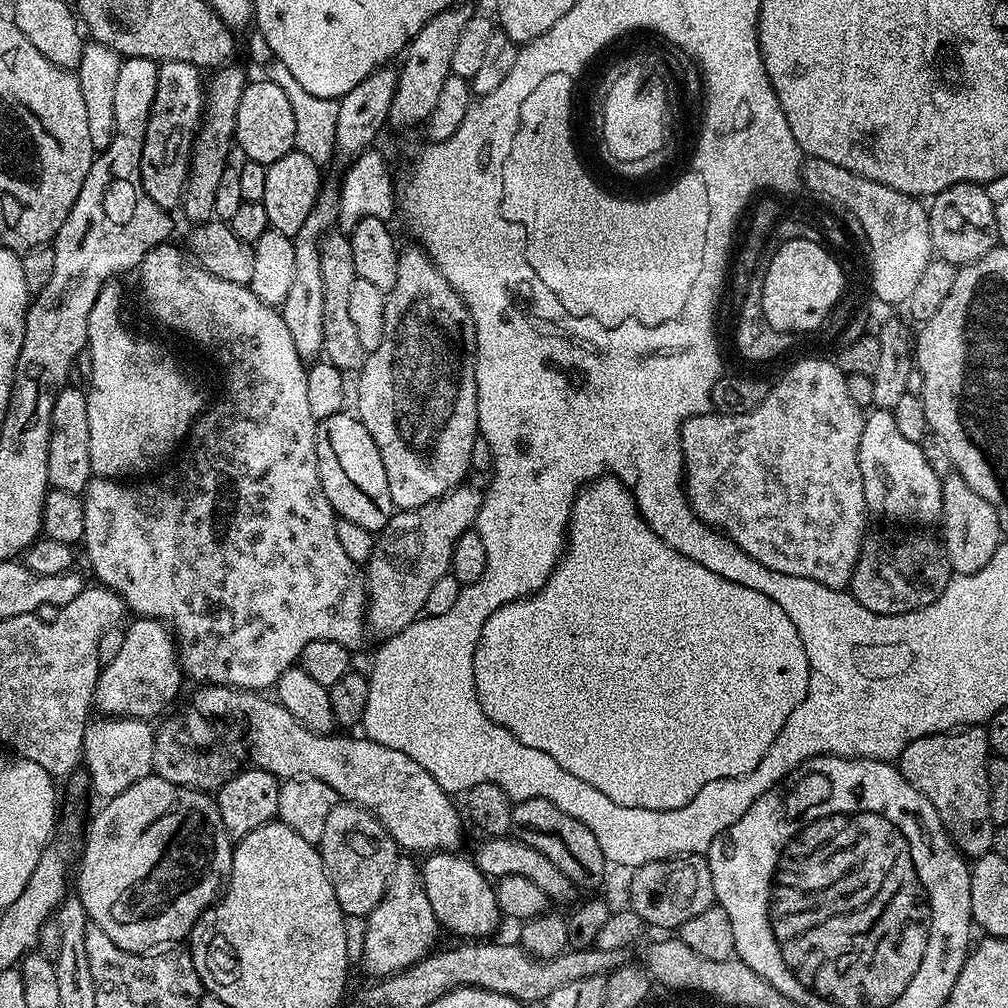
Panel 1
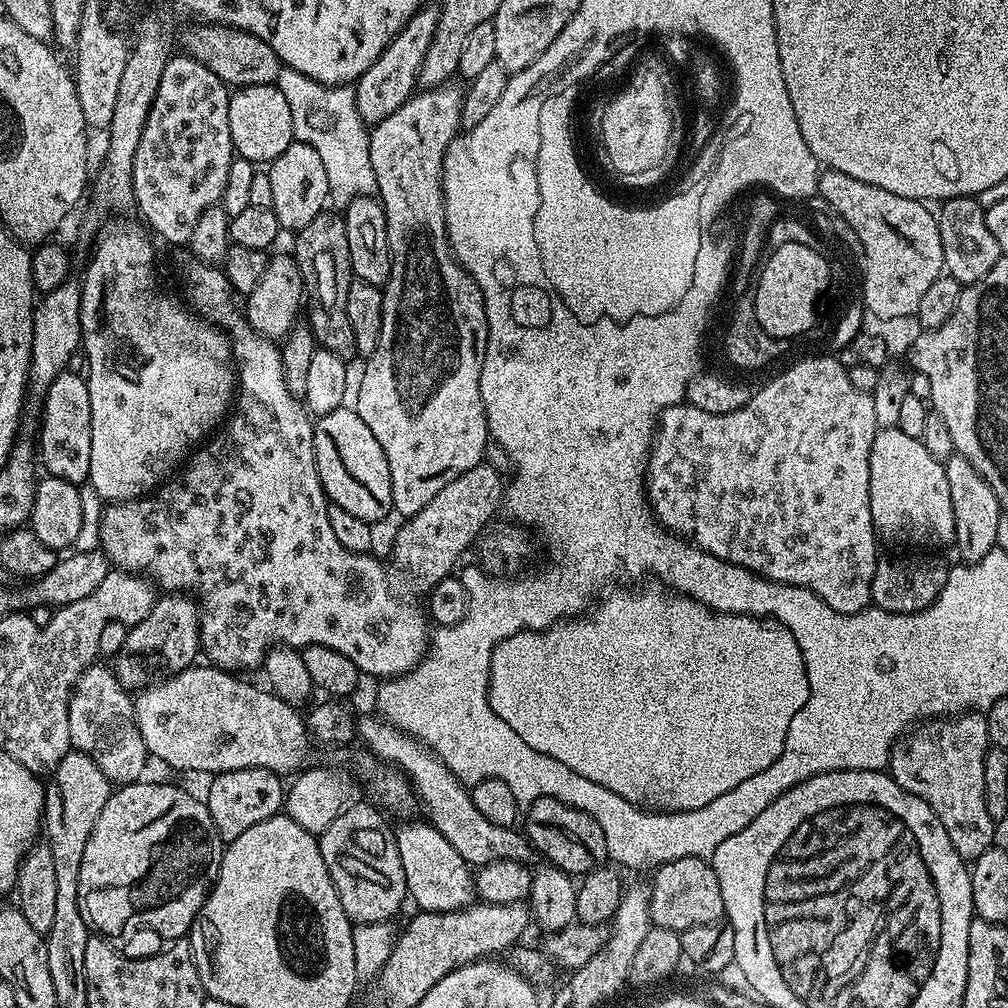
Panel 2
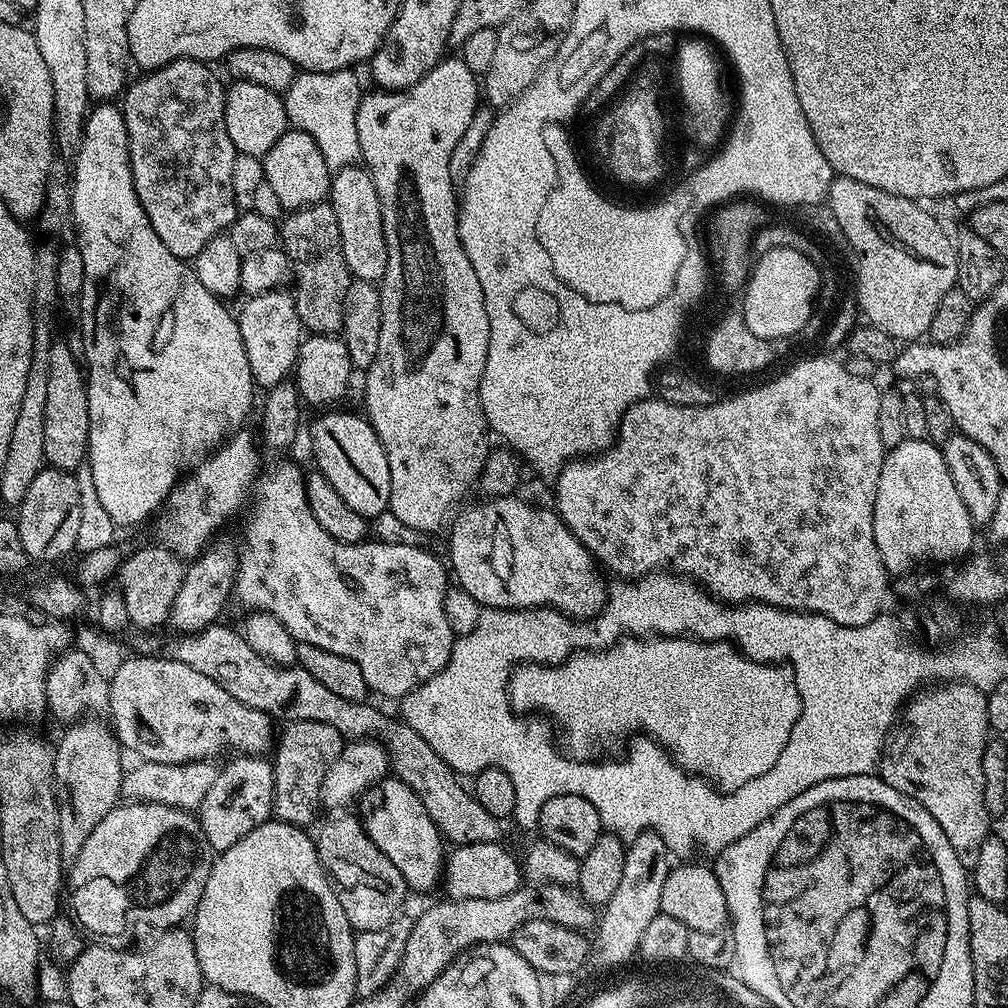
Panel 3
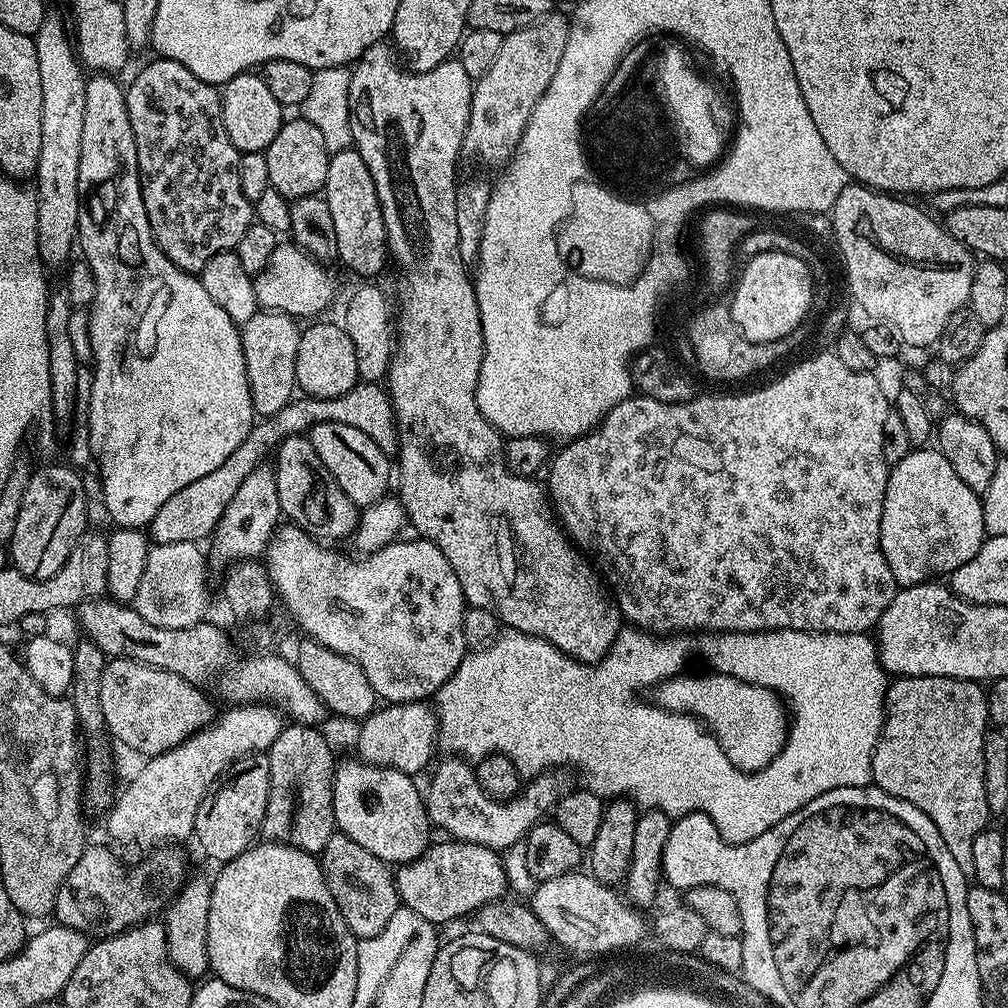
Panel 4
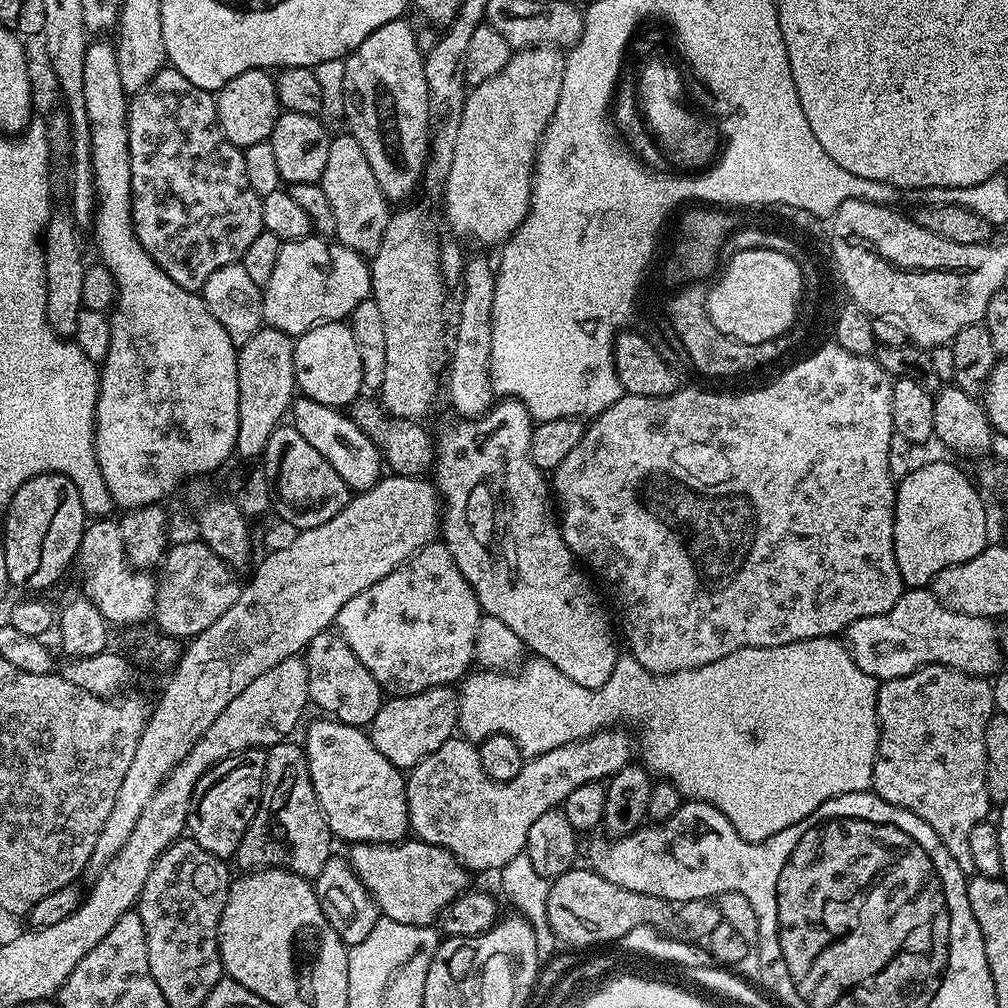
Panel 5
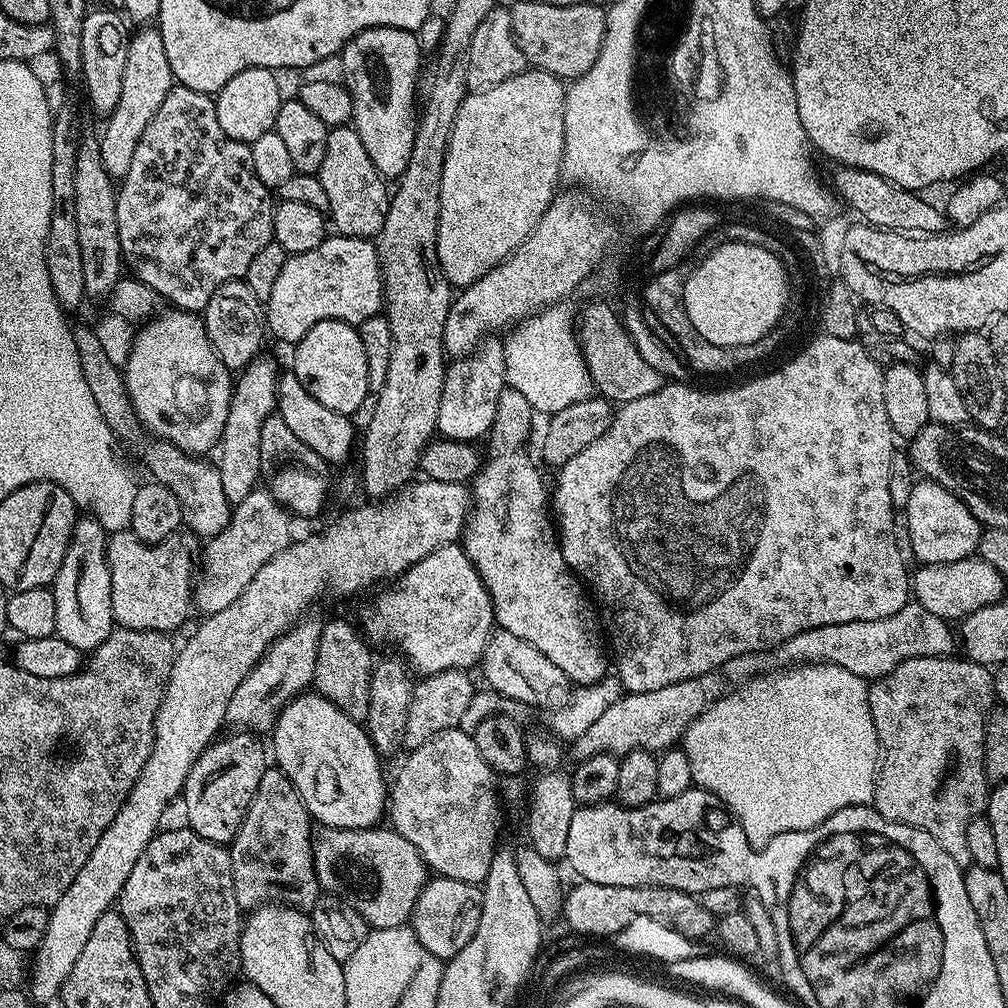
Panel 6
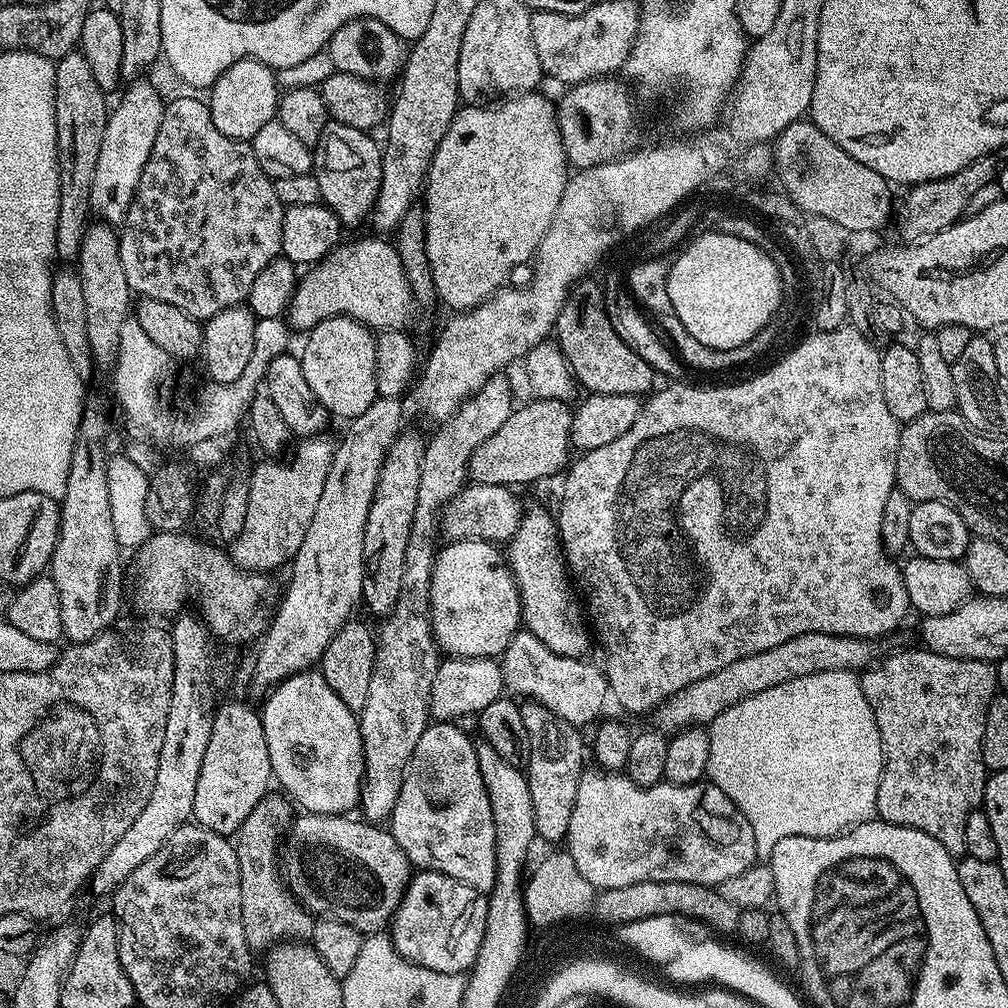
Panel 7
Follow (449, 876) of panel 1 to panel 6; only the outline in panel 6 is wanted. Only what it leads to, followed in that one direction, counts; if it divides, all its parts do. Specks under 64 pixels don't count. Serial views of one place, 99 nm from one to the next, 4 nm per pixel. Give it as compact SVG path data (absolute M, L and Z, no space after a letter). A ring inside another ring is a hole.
M315 694L295 696L281 710L270 739L275 763L288 775L298 790L300 800L307 806L309 816L317 825L326 828L375 828L383 821L380 819L385 819L390 788L386 780L384 784L384 772L380 769L382 757L372 745L372 739L361 721L351 720L342 714L334 702Z

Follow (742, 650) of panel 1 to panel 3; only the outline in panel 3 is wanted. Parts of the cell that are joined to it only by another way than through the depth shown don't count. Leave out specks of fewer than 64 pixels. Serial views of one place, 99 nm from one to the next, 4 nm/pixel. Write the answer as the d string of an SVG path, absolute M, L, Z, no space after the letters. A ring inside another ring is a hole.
M687 636L621 638L611 648L577 650L563 663L555 666L549 666L544 662L524 662L512 669L512 677L508 679L508 700L512 704L513 712L517 714L543 714L553 725L556 723L560 727L561 734L564 735L565 745L563 744L563 747L573 757L592 758L595 757L592 755L599 748L608 748L611 744L618 743L619 740L625 739L624 741L627 741L637 734L643 734L667 749L673 761L679 764L684 771L691 772L693 776L711 782L717 789L733 792L742 786L746 786L746 782L766 774L766 770L770 770L770 766L774 766L774 762L778 762L782 750L786 750L786 742L790 742L790 734L800 717L800 695L791 671L783 663L760 663L752 659L751 655L744 653L743 656L738 649L731 648L730 645L731 643L722 640L699 640Z

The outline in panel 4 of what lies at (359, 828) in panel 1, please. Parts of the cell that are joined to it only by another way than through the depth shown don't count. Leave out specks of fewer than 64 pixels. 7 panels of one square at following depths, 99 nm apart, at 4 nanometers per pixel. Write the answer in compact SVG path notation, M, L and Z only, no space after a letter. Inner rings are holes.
M339 830L333 832L318 859L326 886L334 896L346 926L360 940L378 934L378 930L382 930L382 926L386 926L386 922L390 922L390 917L402 906L393 869L370 854L370 850L358 846L358 842L354 842L354 838L346 833Z

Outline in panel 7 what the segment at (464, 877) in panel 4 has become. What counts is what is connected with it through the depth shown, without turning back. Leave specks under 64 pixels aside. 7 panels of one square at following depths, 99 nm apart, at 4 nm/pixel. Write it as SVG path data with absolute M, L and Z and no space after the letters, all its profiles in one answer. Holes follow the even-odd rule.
M317 812L297 815L286 833L286 883L292 895L309 912L319 914L325 908L331 919L354 926L361 934L380 934L391 925L392 916L408 888L410 865L387 827L363 818L352 818L348 814L323 816Z

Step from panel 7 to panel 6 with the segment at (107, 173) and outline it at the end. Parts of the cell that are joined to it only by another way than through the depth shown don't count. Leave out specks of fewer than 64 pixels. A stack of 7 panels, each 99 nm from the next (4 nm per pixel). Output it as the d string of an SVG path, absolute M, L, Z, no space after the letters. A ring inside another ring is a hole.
M144 26L131 33L128 41L128 53L126 62L122 66L122 78L118 85L116 94L116 105L112 113L103 121L104 133L99 133L100 153L102 154L102 166L108 171L108 175L113 178L122 178L130 170L130 162L134 159L134 150L138 147L138 142L142 138L142 130L150 126L150 118L158 114L158 106L162 106L166 94L174 86L174 77L170 70L170 58L166 58L166 46L162 42L162 34L159 27Z

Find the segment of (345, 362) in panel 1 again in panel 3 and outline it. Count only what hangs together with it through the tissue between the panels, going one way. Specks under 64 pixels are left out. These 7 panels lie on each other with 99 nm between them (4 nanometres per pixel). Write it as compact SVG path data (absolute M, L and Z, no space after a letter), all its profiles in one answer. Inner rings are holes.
M321 202L289 211L279 225L278 240L292 263L301 329L313 336L337 335L344 326L346 290L350 290L354 277L342 254L342 234L338 234L338 218L331 203Z

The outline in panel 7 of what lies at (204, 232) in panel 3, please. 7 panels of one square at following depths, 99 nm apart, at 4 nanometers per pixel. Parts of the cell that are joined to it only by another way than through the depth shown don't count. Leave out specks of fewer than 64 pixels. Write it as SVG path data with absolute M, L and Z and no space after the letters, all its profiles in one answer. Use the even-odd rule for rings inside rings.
M180 96L177 100L169 99L164 106L162 126L158 126L158 138L154 138L154 150L150 150L146 170L142 170L138 190L134 194L128 217L124 219L122 231L119 233L122 270L126 270L126 282L132 287L133 293L146 300L170 302L170 306L178 306L178 310L190 314L201 322L207 322L210 317L222 310L243 305L250 294L250 286L254 286L254 278L258 278L258 273L281 255L282 218L286 206L278 198L278 194L274 194L272 181L272 177L265 174L262 166L258 166L258 158L249 141L226 138L226 134L222 134L222 130L214 126L210 110L203 99L195 100L192 96Z

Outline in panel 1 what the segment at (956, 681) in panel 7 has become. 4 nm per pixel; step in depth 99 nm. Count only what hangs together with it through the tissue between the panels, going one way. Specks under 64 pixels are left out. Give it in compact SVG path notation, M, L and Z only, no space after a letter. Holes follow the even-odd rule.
M973 726L955 732L939 732L918 738L898 757L900 772L938 810L953 844L965 857L975 858L993 851L997 829L990 818L988 789L988 734L983 727Z

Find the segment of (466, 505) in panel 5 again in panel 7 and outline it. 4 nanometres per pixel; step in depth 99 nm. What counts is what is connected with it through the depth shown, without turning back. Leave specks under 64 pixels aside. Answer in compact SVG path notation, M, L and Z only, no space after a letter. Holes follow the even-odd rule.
M536 508L523 513L520 529L506 544L506 563L520 589L520 615L522 624L533 632L554 654L587 657L590 628L579 599L572 600L574 588L560 544L558 524L548 512Z

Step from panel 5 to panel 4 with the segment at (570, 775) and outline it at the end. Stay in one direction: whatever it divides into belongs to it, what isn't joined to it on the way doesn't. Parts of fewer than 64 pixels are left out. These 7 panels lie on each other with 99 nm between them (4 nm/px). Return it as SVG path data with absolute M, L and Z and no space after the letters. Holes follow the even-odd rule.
M444 758L440 765L435 765L436 773L432 776L432 781L428 784L428 792L426 788L426 807L428 809L428 819L433 825L436 824L442 831L454 840L465 840L471 844L478 846L486 846L497 850L505 850L512 846L516 841L527 836L530 829L534 825L541 823L544 816L555 809L556 804L570 790L568 784L569 773L564 770L549 770L540 773L539 776L533 776L527 781L526 787L521 791L520 795L510 800L495 800L486 794L486 790L482 790L482 786L478 786L478 778L476 777L475 767L469 761L463 758Z

